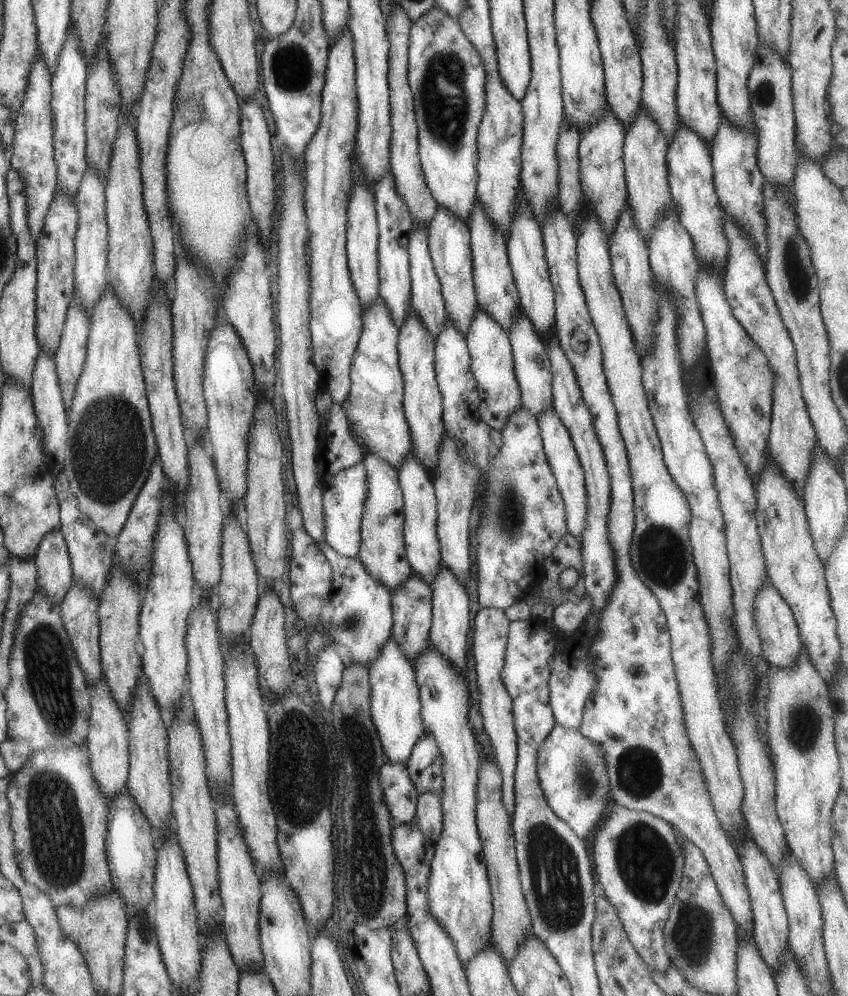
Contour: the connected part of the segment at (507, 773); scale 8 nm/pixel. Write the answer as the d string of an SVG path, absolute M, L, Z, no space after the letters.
M479 608L475 616L473 616L473 628L471 628L471 658L473 658L477 692L479 692L477 700L479 700L482 725L487 738L489 738L494 755L493 759L502 778L502 803L510 817L513 812L513 804L515 804L515 800L513 800L515 798L513 796L513 778L516 764L517 735L514 731L513 714L511 714L511 697L501 684L501 680L499 680L504 661L509 623L509 620L504 615L504 609Z

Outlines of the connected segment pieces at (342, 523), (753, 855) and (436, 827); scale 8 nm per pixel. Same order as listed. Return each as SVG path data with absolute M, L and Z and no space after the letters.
M362 462L341 470L331 478L331 482L322 491L323 540L339 556L357 557L361 540L361 518L367 498L367 471Z
M746 822L739 824L739 836L737 836L737 846L734 846L734 849L739 858L739 864L741 864L745 888L747 889L749 904L751 904L750 908L753 916L752 937L759 954L761 954L761 960L767 964L771 974L775 974L775 968L779 966L781 952L788 947L787 914L783 906L782 896L777 887L776 875L773 872L771 862L765 858L757 843L753 842Z
M433 792L418 793L414 819L419 832L428 840L436 841L442 829L440 796Z

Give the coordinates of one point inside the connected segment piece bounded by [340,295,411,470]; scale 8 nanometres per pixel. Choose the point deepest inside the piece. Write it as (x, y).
(373, 407)

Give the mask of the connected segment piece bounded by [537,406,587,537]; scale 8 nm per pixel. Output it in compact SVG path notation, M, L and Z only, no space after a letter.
M549 406L549 408L545 408L545 410L539 414L537 420L542 439L543 452L545 452L547 463L555 478L555 485L563 500L566 532L578 537L583 533L587 515L587 495L584 487L583 469L577 458L575 448L573 448L573 444L571 444L569 432L567 432L565 426L561 424L561 420L559 420L559 416L555 414L553 407Z

